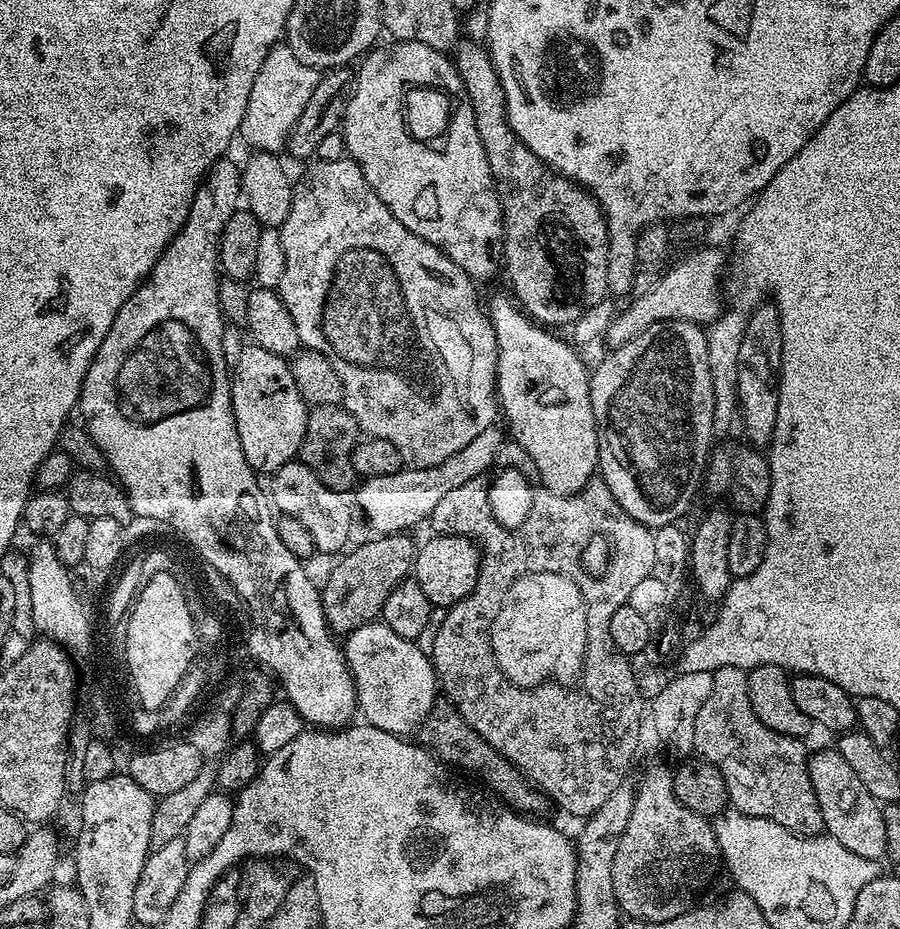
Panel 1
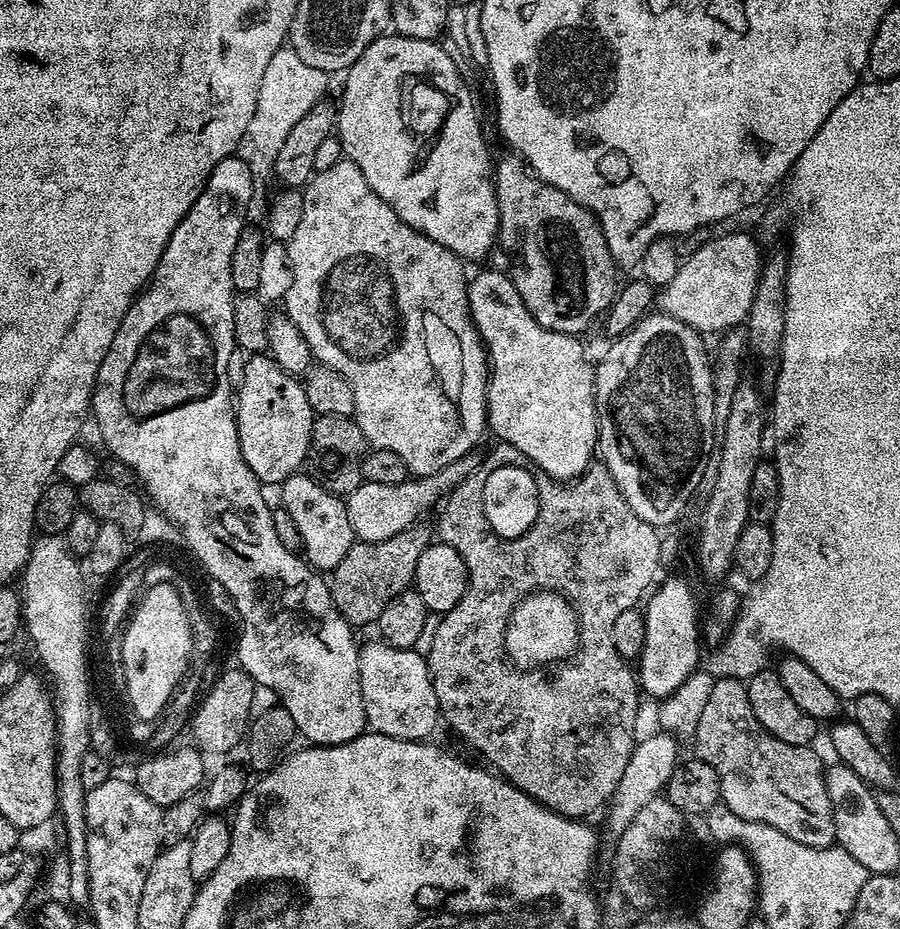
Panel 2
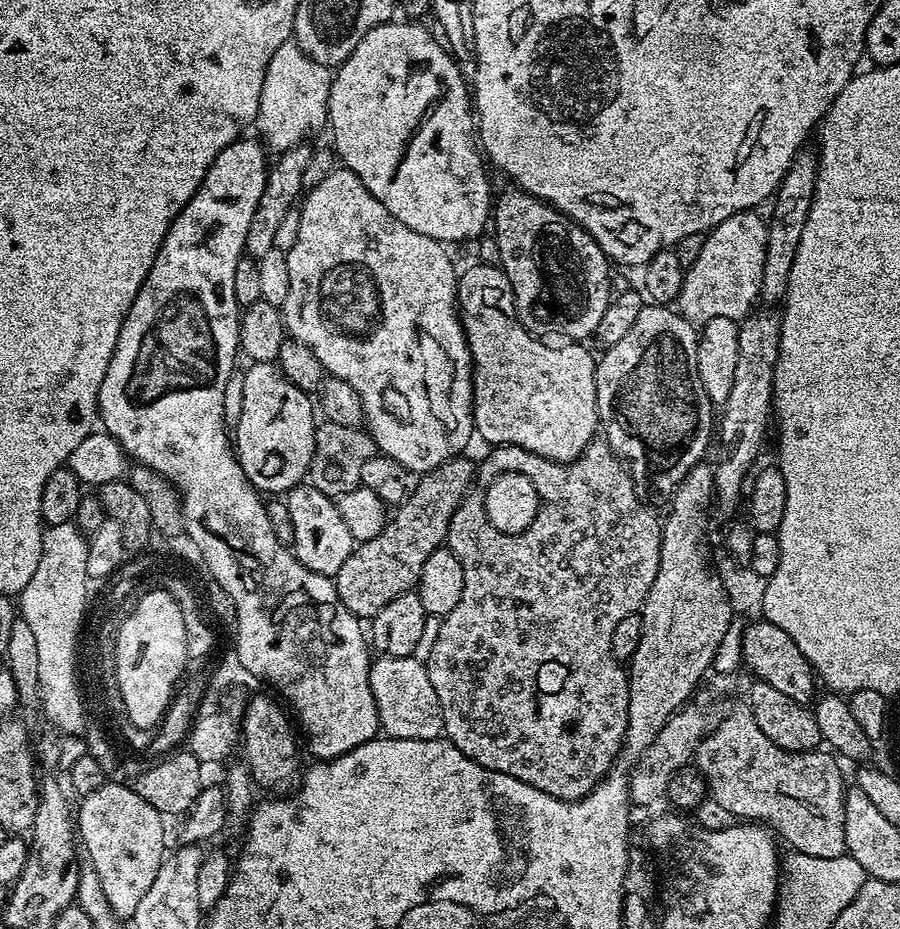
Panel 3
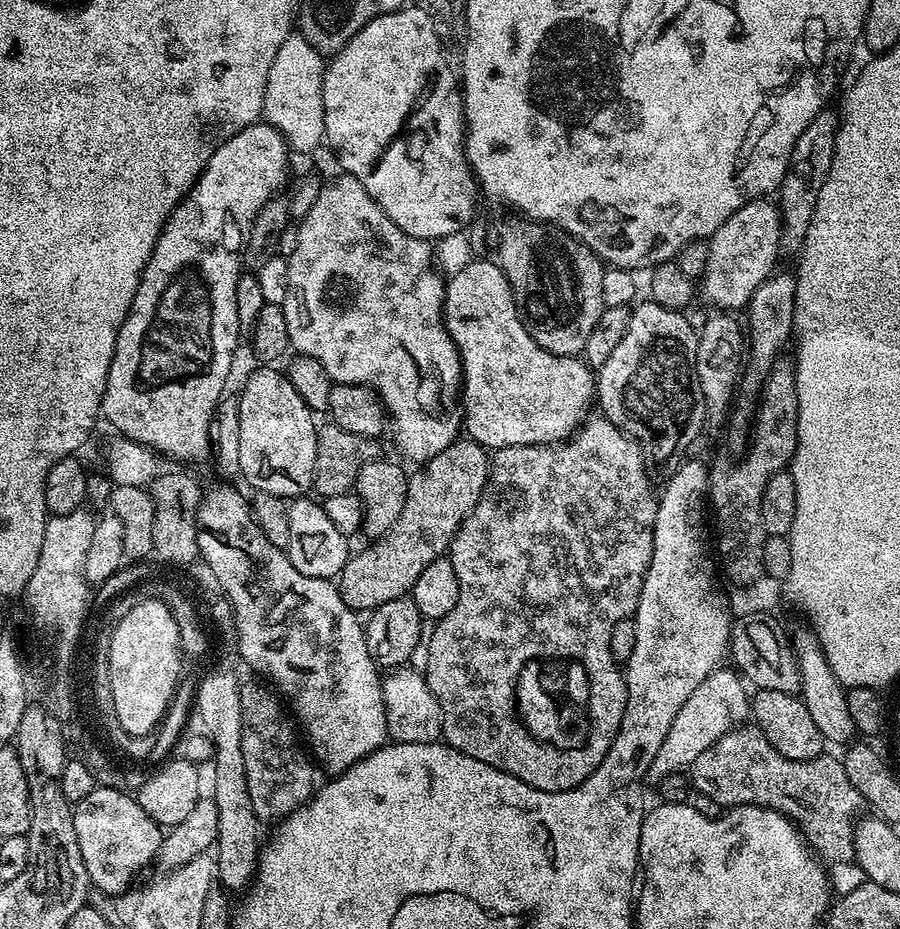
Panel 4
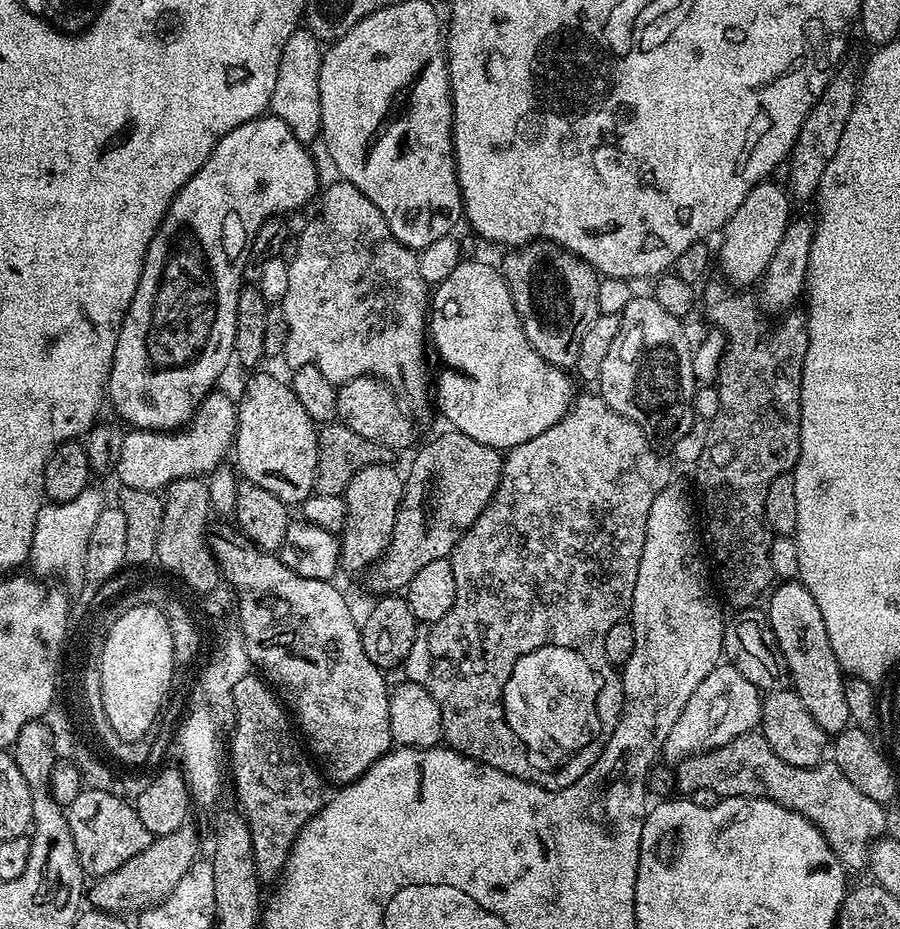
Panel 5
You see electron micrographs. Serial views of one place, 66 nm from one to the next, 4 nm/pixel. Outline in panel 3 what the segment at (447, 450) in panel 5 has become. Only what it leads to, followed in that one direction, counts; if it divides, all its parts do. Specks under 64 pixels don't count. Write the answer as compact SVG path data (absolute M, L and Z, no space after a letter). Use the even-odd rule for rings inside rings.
M467 455L455 456L452 460L442 462L434 470L423 473L420 480L411 485L410 491L404 497L404 503L391 513L390 519L385 523L384 529L374 538L359 541L353 547L350 558L342 562L340 569L336 571L334 583L336 585L336 598L346 606L357 618L371 618L386 606L386 602L394 602L398 594L406 594L413 591L420 581L422 566L426 566L426 558L434 554L448 539L448 527L450 518L454 518L454 510L464 501L464 495L473 487L474 477L478 471L475 463L467 460Z

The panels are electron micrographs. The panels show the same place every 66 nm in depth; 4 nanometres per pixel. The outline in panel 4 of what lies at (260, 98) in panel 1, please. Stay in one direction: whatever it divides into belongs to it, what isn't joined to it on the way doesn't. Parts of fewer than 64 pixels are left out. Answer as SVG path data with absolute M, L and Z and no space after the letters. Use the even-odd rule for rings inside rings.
M298 30L292 31L278 46L278 54L274 54L274 66L270 66L270 78L266 80L262 116L266 123L282 134L293 153L312 152L319 144L325 143L322 102L325 67L325 57L317 48L310 46Z

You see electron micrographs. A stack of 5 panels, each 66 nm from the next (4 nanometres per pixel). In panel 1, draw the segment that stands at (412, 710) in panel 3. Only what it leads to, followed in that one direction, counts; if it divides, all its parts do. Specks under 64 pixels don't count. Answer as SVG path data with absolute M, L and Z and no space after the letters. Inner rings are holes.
M373 622L347 633L345 640L348 641L343 641L342 644L344 661L347 662L350 674L354 678L356 703L363 723L405 738L419 733L424 719L432 713L438 700L438 681L430 656L419 649L415 640L398 638L398 634L394 634L394 630L390 630L390 626L382 622Z

